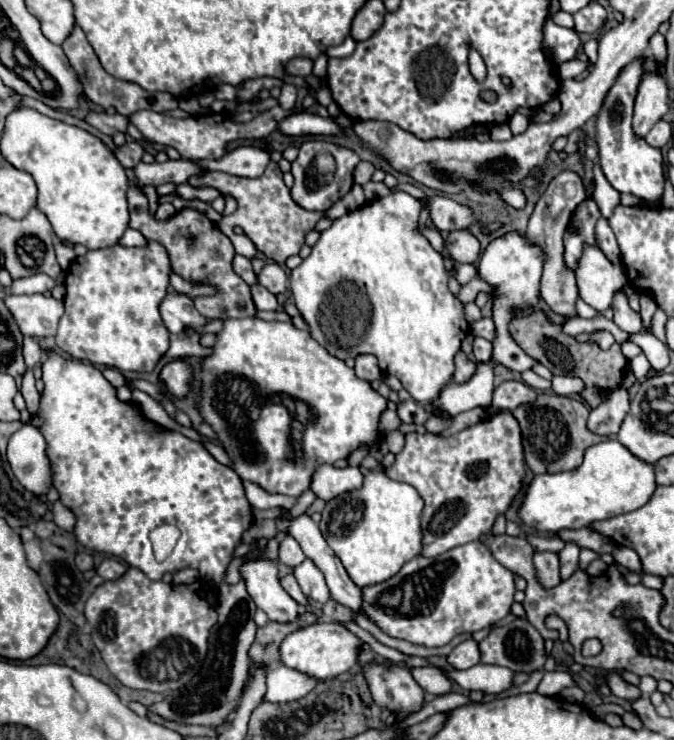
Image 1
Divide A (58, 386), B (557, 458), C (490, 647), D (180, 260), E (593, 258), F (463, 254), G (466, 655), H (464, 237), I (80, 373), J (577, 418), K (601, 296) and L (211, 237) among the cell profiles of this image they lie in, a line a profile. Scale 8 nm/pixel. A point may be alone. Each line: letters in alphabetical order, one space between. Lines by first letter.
A I
B J
C
D L
E K
F H
G

